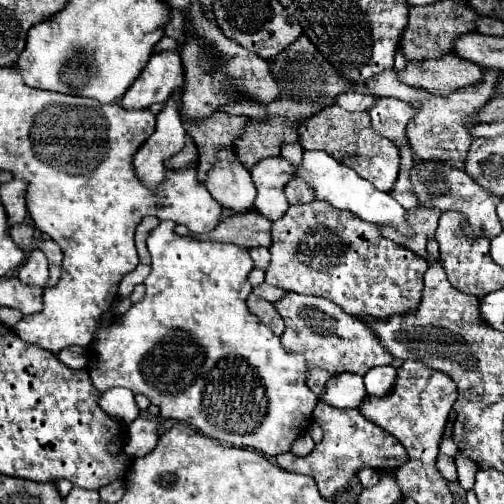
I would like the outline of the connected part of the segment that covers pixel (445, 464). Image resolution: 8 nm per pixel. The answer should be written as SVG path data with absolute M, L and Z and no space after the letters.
M441 455L441 457L437 459L437 469L441 471L441 475L443 475L447 481L455 481L455 479L457 479L457 473L455 473L455 461L453 461L453 457Z

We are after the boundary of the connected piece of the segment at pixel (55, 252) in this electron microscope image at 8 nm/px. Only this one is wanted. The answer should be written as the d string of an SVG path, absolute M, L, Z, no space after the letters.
M53 239L39 241L39 249L45 253L45 257L49 261L49 273L51 273L51 277L49 277L49 285L47 287L53 287L59 281L59 275L61 275L61 259L63 259L61 249L59 249L59 245Z

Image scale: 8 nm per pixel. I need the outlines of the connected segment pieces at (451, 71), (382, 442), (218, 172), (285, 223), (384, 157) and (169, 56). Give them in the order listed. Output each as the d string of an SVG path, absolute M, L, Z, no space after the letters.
M445 55L441 59L409 61L403 71L395 71L401 83L429 93L449 95L451 91L469 87L481 79L481 67L463 61L455 55Z
M319 401L313 411L313 419L323 427L323 441L317 443L315 449L305 457L297 457L291 451L281 453L277 455L277 463L285 471L313 477L319 487L319 493L325 499L337 497L337 493L341 493L363 467L375 469L379 473L389 473L408 461L408 454L403 445L391 433L367 421L359 413L359 409L339 409L329 407L329 403L325 401Z
M233 151L219 153L219 165L209 173L207 189L213 199L223 207L229 207L233 213L247 211L257 195L251 173L241 165Z
M317 199L309 203L297 203L289 207L285 217L273 221L271 237L271 263L265 271L265 283L269 285L295 293L325 297L353 317L371 315L385 319L389 315L403 315L407 311L413 311L421 301L423 273L429 267L427 261L417 257L413 251L399 247L395 241L385 239L377 225L357 219L357 215L351 211L337 211L335 207L329 207L329 203Z
M327 107L321 113L309 117L299 127L301 147L303 149L319 149L329 153L339 163L345 163L347 167L355 169L359 177L367 179L371 185L375 185L379 191L391 191L397 181L399 173L399 149L393 141L385 139L383 135L377 135L371 129L371 119L367 111L345 111L343 107Z
M163 51L149 59L147 67L121 99L125 109L147 109L153 103L165 103L169 95L183 85L183 65L177 53Z

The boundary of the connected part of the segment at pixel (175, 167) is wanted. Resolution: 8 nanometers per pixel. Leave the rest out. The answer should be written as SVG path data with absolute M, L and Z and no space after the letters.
M185 135L185 147L175 153L173 157L165 159L165 169L169 171L183 171L183 169L193 169L197 165L197 151L191 151L191 137Z

